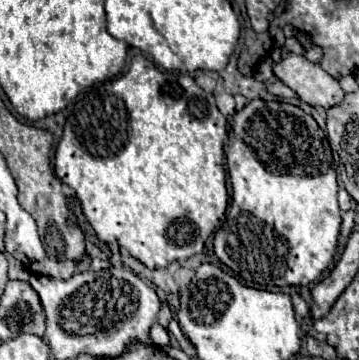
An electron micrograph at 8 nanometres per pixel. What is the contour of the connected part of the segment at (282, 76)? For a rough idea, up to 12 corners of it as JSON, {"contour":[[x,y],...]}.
{"contour":[[303,56],[273,68],[307,104],[343,100],[339,82]]}

